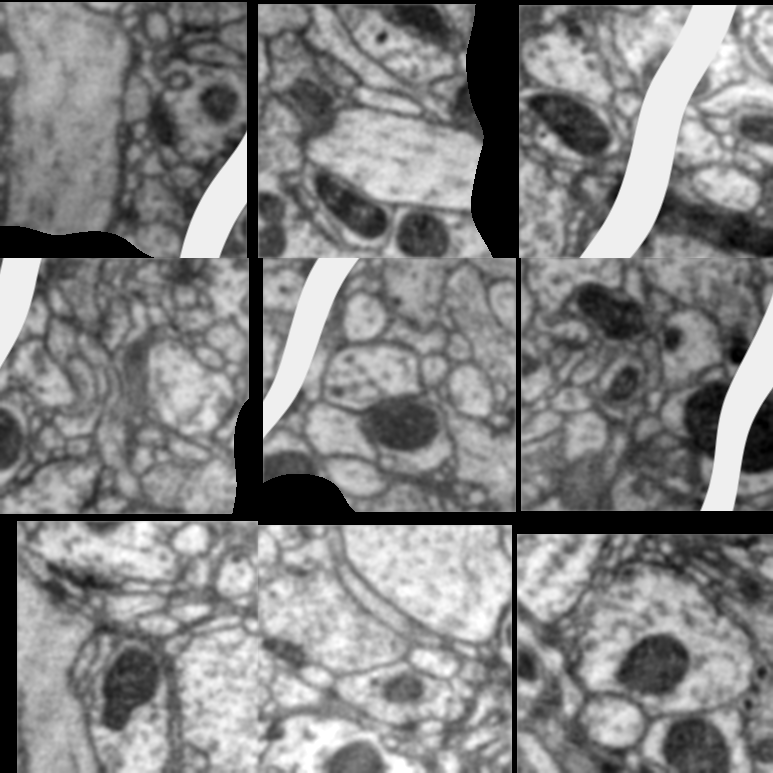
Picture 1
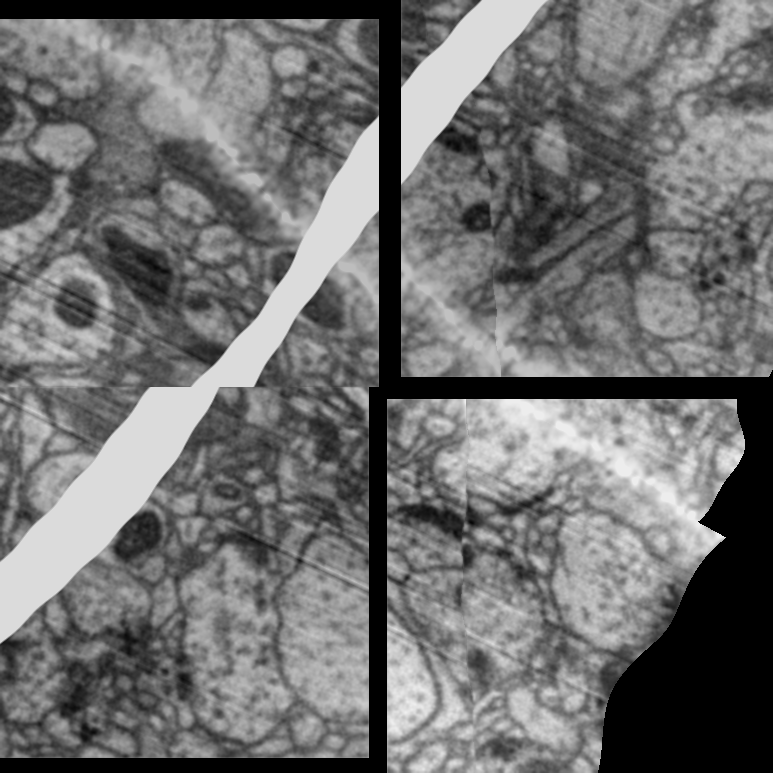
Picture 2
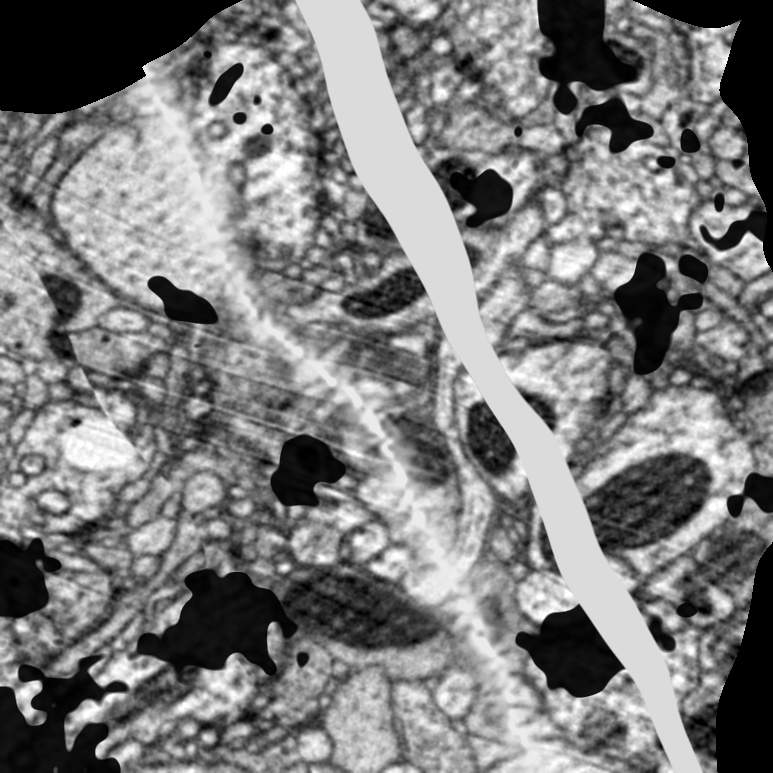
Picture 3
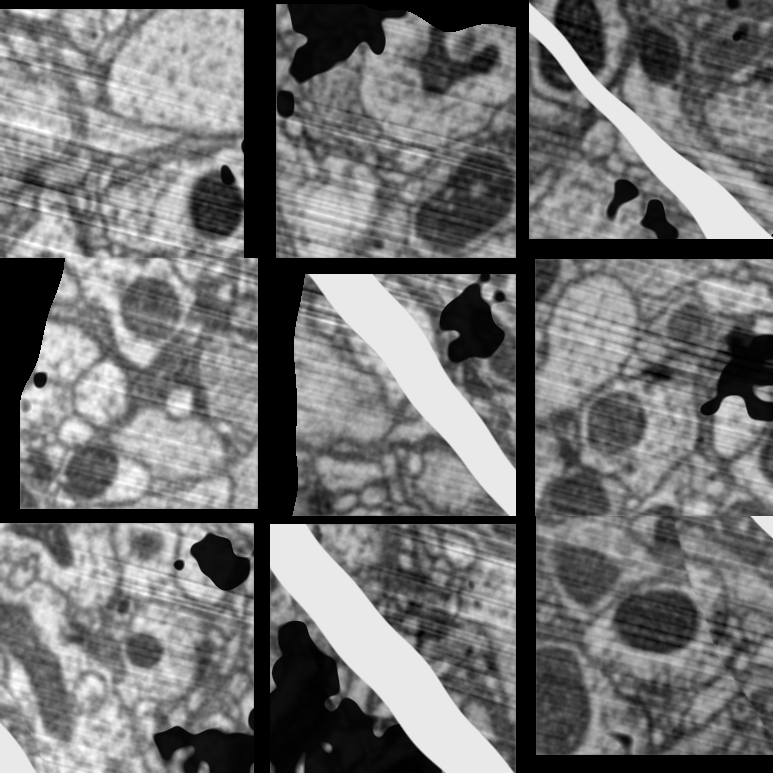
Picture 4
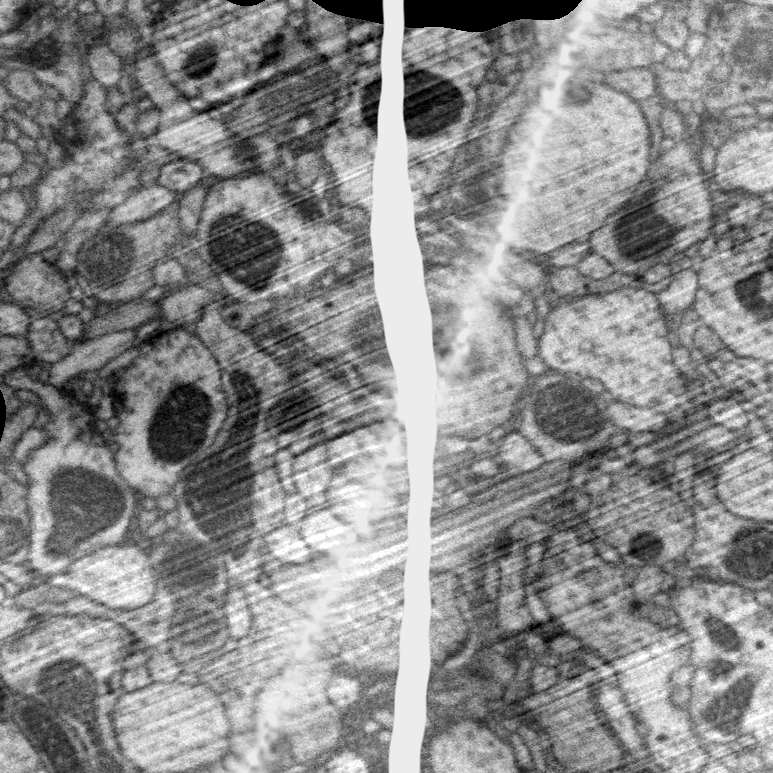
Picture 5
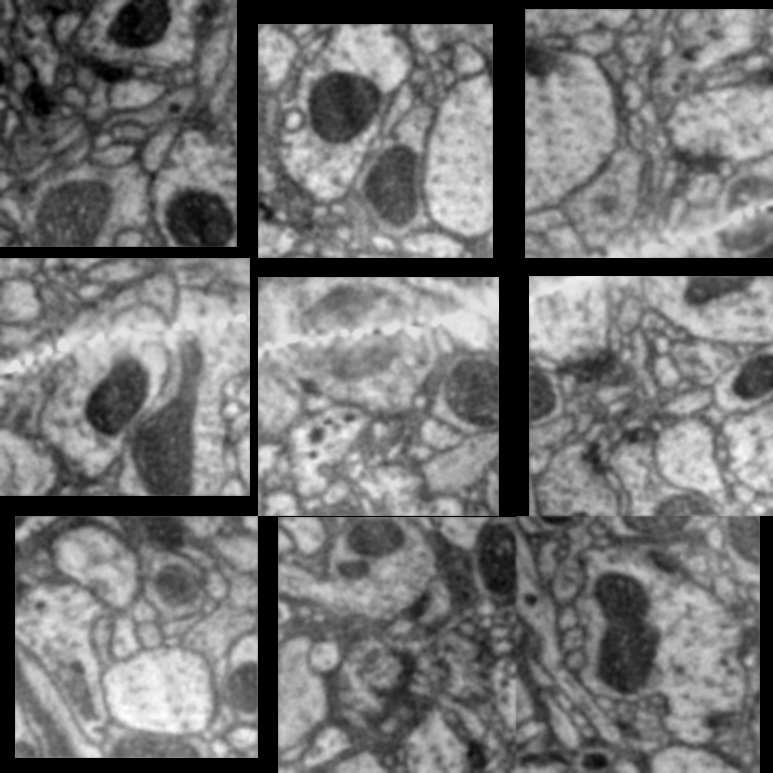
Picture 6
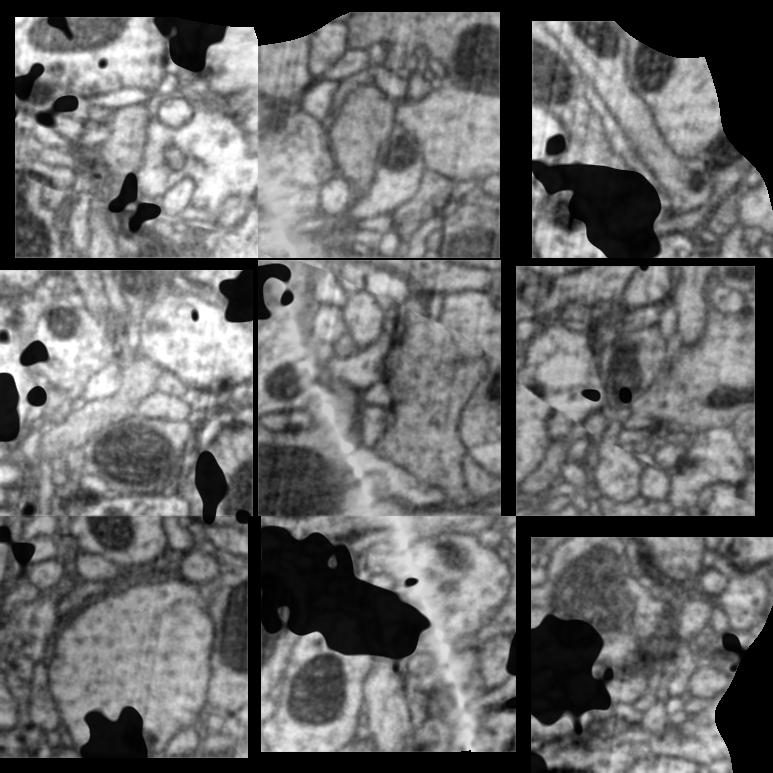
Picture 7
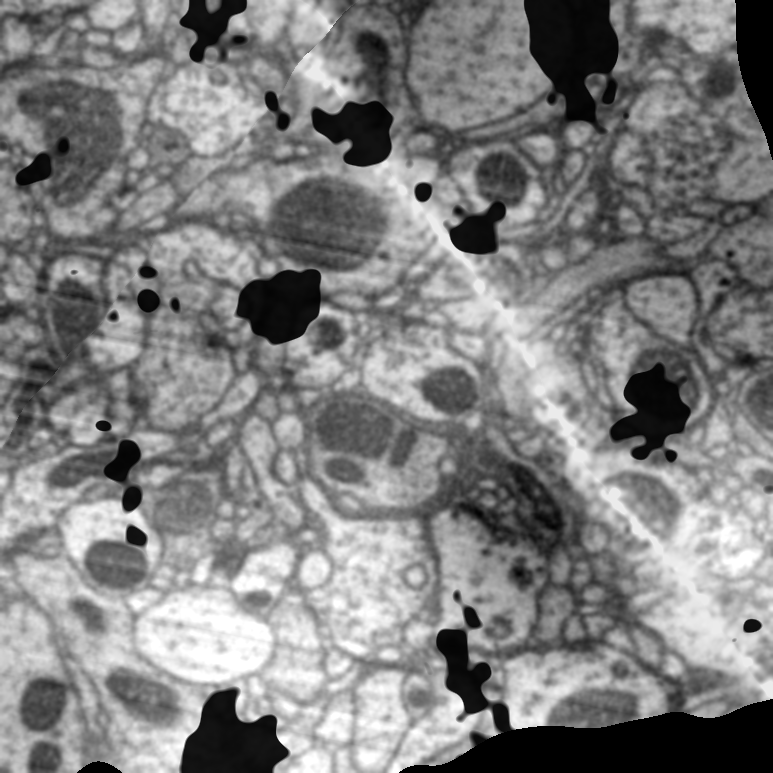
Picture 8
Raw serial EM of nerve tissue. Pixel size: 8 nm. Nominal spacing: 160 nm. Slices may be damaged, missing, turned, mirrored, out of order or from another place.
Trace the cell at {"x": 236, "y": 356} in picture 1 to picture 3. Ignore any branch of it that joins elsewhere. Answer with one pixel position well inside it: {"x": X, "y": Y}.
{"x": 734, "y": 174}

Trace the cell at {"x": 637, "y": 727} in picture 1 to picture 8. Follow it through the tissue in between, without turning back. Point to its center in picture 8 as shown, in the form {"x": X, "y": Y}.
{"x": 114, "y": 549}

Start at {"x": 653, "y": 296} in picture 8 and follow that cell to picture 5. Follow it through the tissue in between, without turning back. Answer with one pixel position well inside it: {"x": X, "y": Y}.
{"x": 750, "y": 488}

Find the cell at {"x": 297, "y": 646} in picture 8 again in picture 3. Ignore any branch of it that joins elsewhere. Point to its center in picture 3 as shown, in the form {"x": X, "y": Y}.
{"x": 360, "y": 719}

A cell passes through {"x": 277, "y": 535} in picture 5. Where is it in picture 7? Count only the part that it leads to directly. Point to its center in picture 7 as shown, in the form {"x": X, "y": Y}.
{"x": 386, "y": 287}

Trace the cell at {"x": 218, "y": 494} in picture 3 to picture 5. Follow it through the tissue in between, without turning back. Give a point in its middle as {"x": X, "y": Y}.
{"x": 519, "y": 456}

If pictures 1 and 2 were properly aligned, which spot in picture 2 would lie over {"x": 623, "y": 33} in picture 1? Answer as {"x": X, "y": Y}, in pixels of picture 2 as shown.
{"x": 214, "y": 350}

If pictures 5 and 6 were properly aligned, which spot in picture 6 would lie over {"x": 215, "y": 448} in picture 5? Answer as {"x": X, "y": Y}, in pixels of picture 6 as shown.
{"x": 155, "y": 408}

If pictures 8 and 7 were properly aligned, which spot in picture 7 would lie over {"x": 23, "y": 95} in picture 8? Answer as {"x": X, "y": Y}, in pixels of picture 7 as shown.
{"x": 639, "y": 645}

